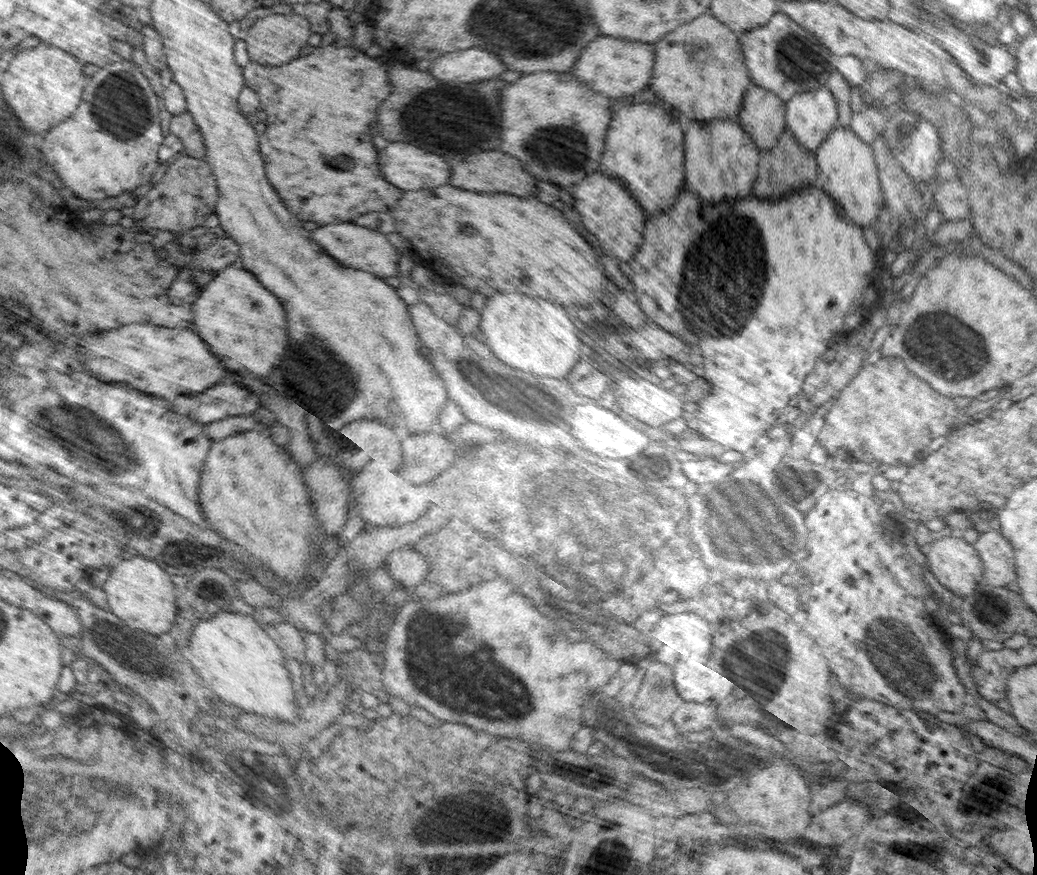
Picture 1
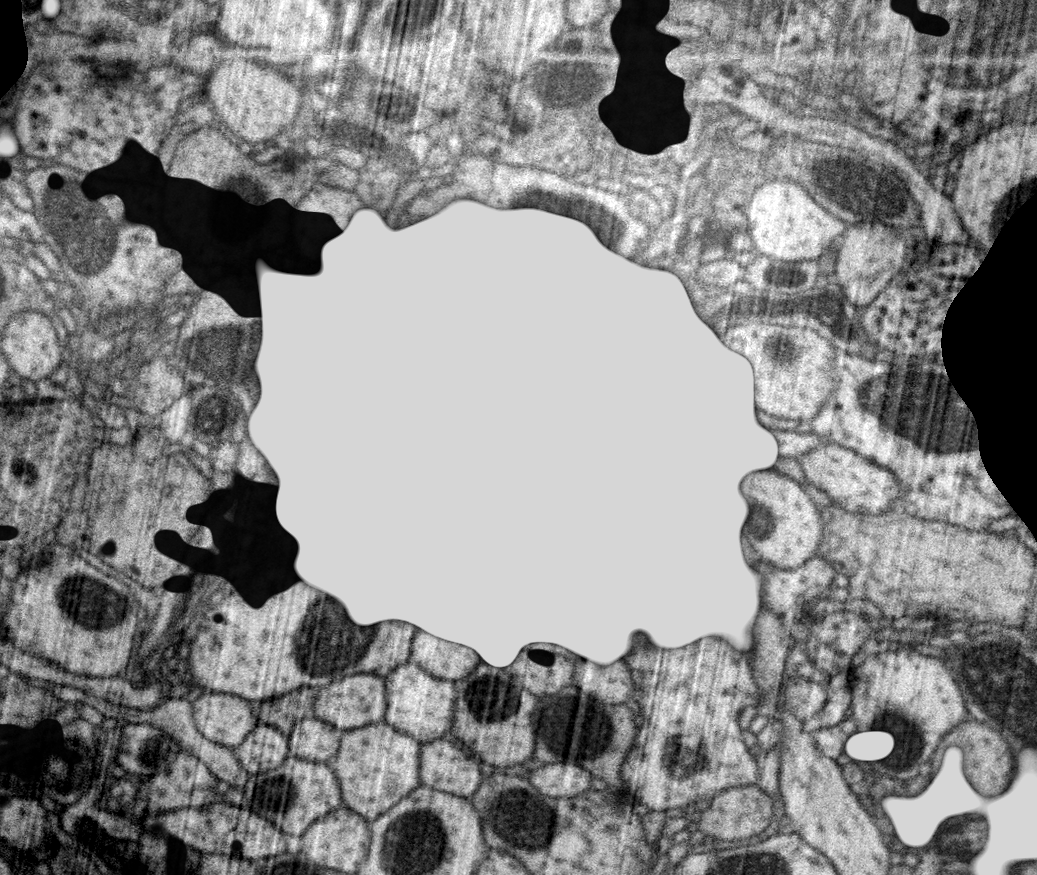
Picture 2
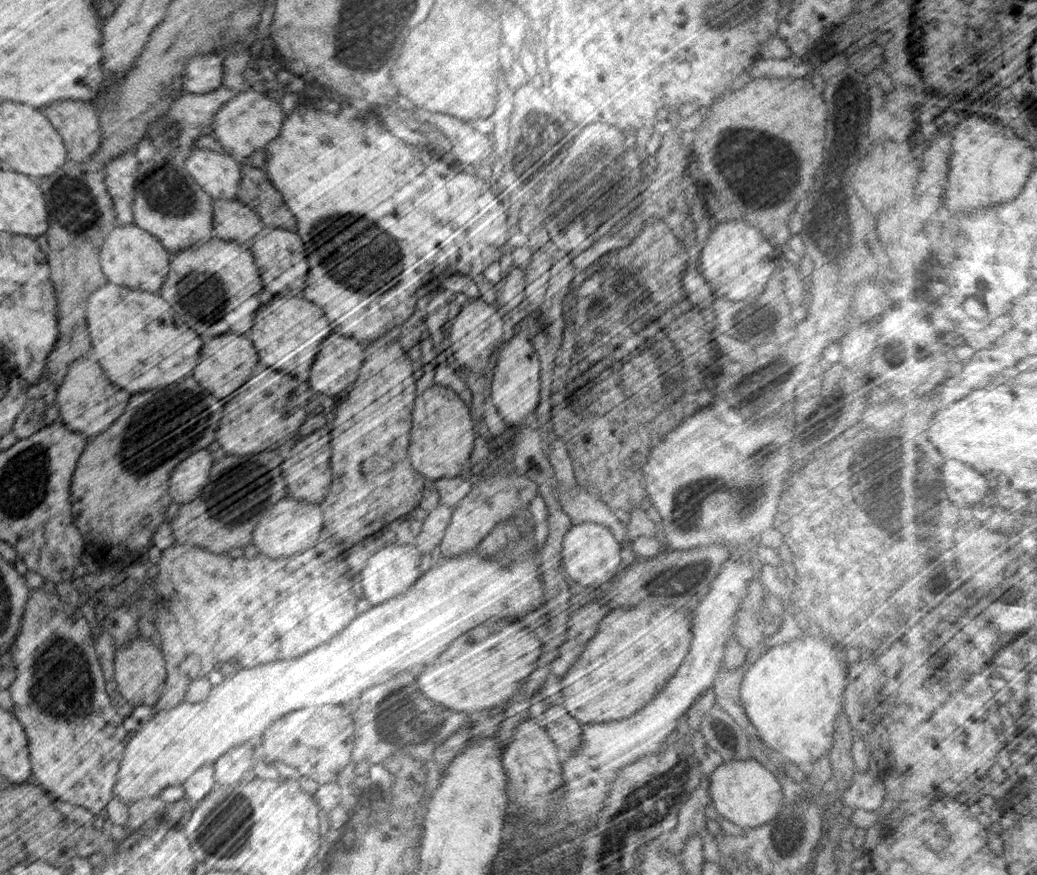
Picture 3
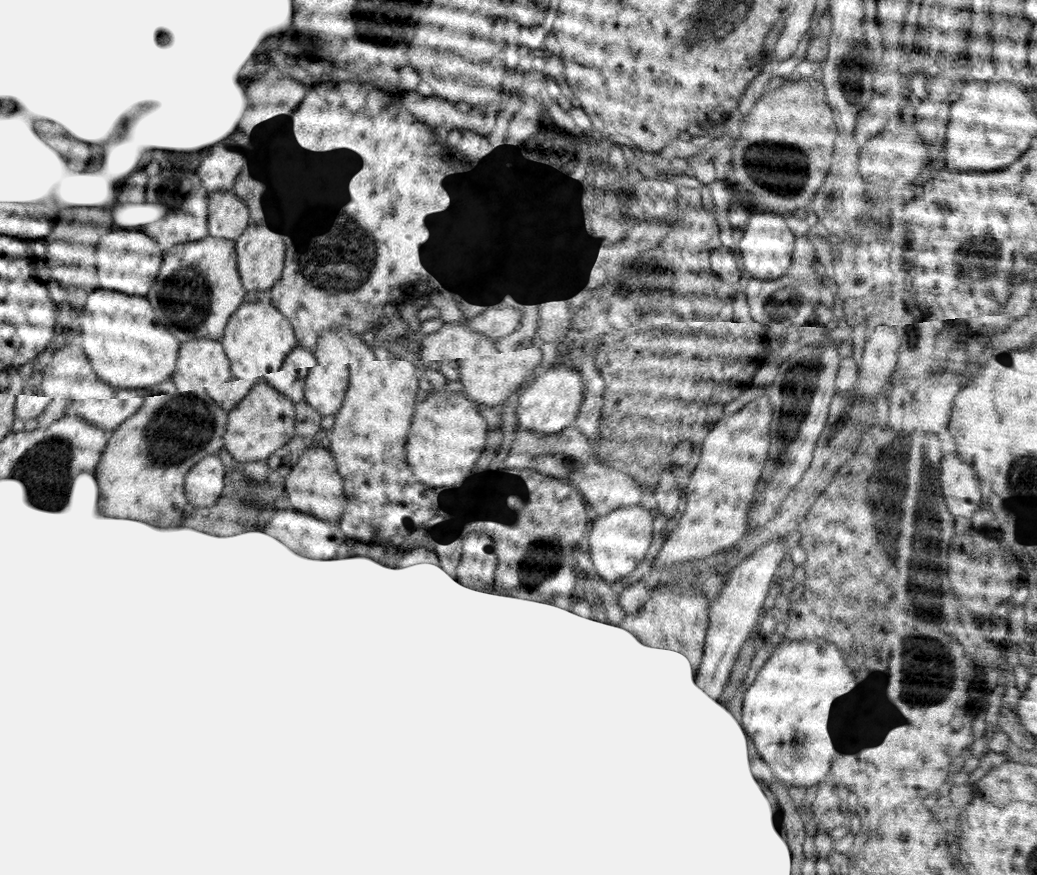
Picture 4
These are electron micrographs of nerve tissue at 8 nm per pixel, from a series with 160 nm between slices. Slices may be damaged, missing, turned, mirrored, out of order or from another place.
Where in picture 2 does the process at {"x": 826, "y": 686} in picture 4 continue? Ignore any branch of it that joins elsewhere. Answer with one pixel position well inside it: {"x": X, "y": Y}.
{"x": 783, "y": 221}

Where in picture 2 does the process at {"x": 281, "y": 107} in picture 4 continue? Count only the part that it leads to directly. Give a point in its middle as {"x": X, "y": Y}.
{"x": 226, "y": 718}

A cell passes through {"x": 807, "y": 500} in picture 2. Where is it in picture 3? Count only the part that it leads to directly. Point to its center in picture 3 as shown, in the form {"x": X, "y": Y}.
{"x": 483, "y": 669}

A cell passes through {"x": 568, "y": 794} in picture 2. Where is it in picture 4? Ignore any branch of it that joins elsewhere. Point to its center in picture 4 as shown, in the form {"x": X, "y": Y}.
{"x": 204, "y": 485}

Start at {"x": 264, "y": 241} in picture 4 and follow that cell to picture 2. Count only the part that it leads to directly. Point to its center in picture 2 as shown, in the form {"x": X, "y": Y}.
{"x": 357, "y": 700}

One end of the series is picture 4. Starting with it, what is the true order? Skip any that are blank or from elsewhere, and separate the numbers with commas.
4, 3, 1, 2

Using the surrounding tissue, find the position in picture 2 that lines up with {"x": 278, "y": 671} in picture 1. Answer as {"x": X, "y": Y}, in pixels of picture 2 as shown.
{"x": 749, "y": 203}

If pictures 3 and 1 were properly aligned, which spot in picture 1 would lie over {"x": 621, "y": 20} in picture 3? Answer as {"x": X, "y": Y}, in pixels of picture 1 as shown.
{"x": 874, "y": 560}

